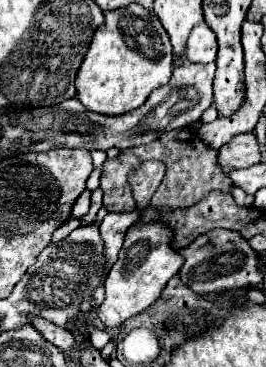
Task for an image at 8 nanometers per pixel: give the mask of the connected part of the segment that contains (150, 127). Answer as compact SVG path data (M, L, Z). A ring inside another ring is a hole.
M185 63L181 67L175 67L173 77L167 85L155 89L151 93L151 99L139 111L131 111L127 115L119 117L109 117L109 115L99 115L91 113L81 105L79 99L67 99L59 105L39 109L45 113L61 113L61 141L53 141L55 147L69 147L69 149L101 149L107 151L111 147L117 149L129 149L135 145L147 145L155 141L161 133L173 131L173 129L183 129L197 121L201 113L213 103L213 73L215 73L215 63L207 65L197 65L197 63Z

